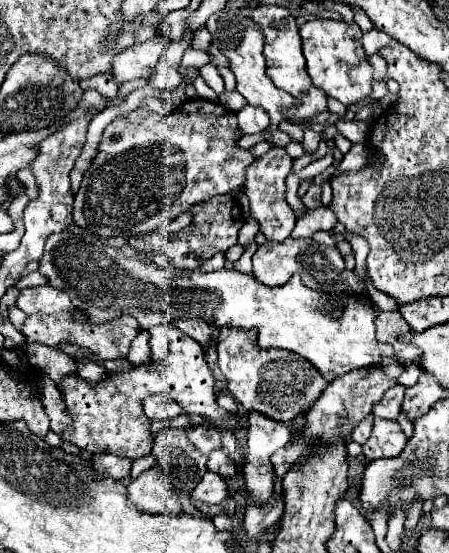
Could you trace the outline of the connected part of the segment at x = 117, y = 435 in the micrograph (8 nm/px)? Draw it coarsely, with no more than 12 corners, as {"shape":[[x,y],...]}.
{"shape":[[176,340],[162,362],[60,382],[72,422],[60,434],[92,454],[150,454],[142,400],[246,436],[220,410],[202,346]]}

